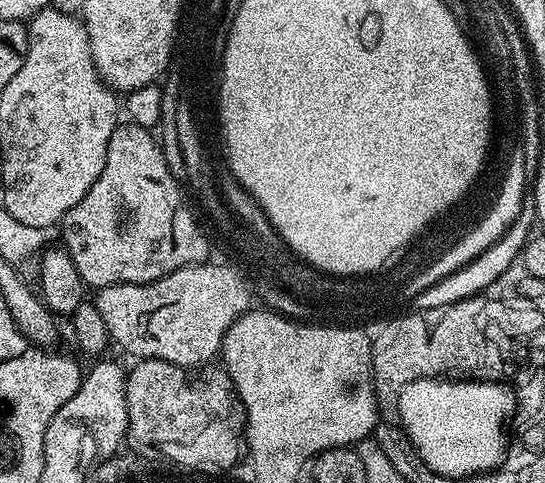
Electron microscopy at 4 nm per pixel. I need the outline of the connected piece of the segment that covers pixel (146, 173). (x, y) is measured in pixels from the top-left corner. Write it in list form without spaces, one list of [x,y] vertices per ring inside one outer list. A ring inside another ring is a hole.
[[[134,124],[116,125],[109,140],[105,164],[101,174],[93,180],[89,192],[81,196],[73,208],[63,217],[62,245],[69,252],[77,272],[83,277],[84,287],[102,288],[133,284],[140,286],[146,282],[156,282],[174,270],[186,266],[198,266],[208,261],[209,239],[196,222],[196,215],[183,203],[179,182],[167,167],[168,155],[157,141],[152,131]]]

